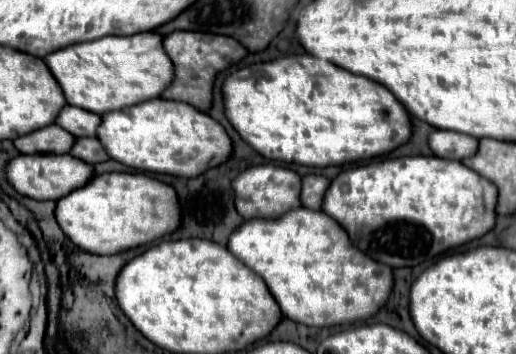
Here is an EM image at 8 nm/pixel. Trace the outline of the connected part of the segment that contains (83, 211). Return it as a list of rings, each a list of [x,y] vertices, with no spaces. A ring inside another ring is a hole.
[[[101,174],[89,184],[57,200],[57,222],[63,232],[83,250],[93,254],[119,254],[167,234],[183,222],[183,210],[173,186],[147,174]]]

